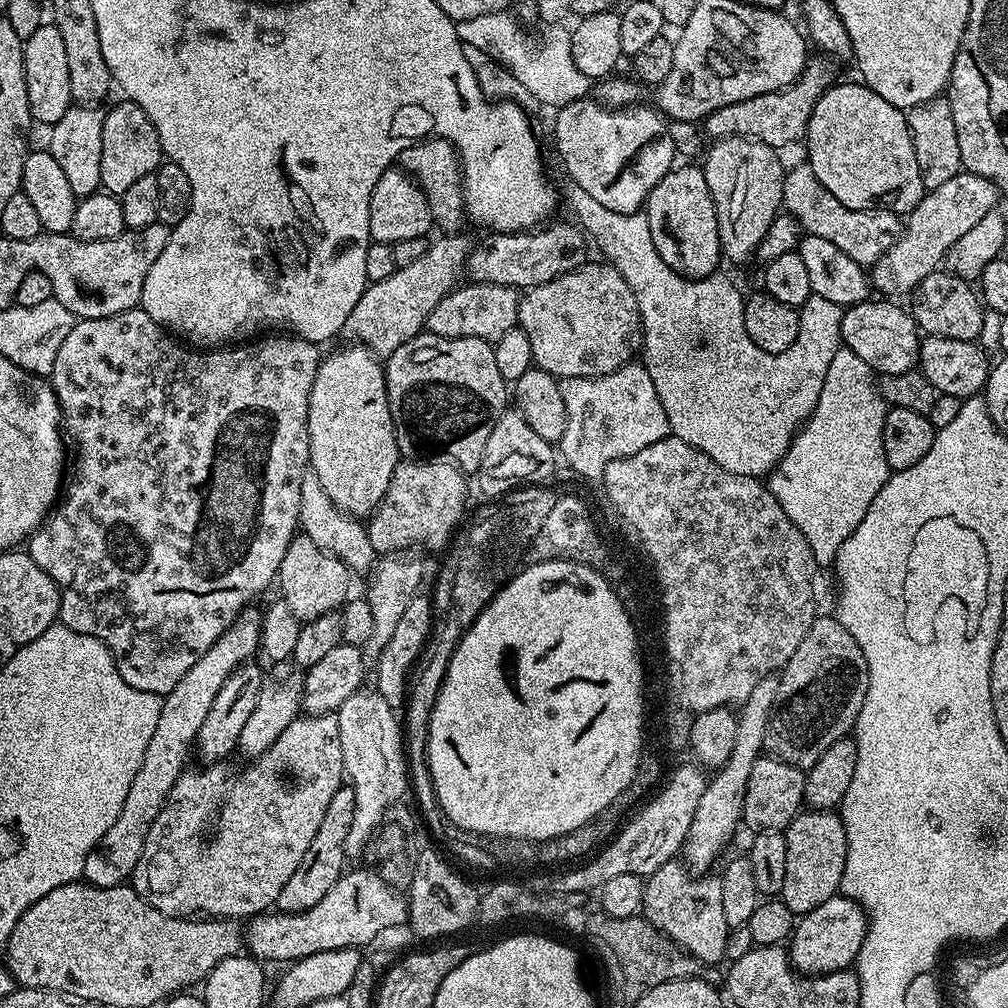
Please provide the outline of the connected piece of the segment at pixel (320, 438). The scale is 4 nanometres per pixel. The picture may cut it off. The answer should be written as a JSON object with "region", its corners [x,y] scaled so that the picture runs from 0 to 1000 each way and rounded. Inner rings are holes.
{"region":[[[353,343],[350,345],[353,345],[350,349],[329,349],[326,353],[324,350],[313,365],[313,374],[306,392],[306,455],[309,471],[313,472],[315,478],[319,478],[319,486],[323,486],[323,490],[327,490],[327,498],[331,498],[331,502],[335,502],[347,512],[364,514],[372,508],[374,502],[379,498],[379,494],[383,490],[383,482],[387,482],[387,474],[399,453],[397,443],[393,438],[391,419],[387,411],[387,399],[383,391],[383,379],[381,378],[381,367],[378,358],[360,344]]]}

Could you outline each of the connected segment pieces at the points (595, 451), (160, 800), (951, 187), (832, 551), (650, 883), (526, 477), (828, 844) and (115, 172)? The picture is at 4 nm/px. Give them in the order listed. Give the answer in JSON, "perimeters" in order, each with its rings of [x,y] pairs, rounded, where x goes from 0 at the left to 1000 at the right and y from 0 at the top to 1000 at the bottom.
{"perimeters":[[[[624,359],[596,373],[562,373],[556,377],[556,386],[562,401],[562,427],[558,427],[554,448],[559,459],[561,456],[583,476],[594,477],[605,458],[665,432],[661,407],[657,407],[653,387],[649,387],[649,375],[645,375],[638,360]]],[[[254,601],[243,603],[218,630],[216,637],[212,637],[212,641],[208,641],[208,645],[204,645],[188,665],[185,665],[181,677],[160,693],[157,720],[153,720],[141,760],[137,768],[133,768],[133,776],[129,776],[129,788],[125,788],[123,803],[117,808],[113,819],[105,823],[98,839],[85,851],[82,872],[86,876],[108,881],[124,876],[134,866],[135,856],[141,851],[141,839],[145,839],[145,827],[149,827],[153,812],[157,812],[169,784],[173,784],[173,776],[177,776],[180,766],[184,765],[187,746],[188,750],[196,724],[200,724],[200,716],[204,716],[204,708],[216,685],[220,685],[224,673],[228,673],[234,663],[247,658],[253,652],[250,650],[255,650],[259,620],[259,604],[254,604]]],[[[954,169],[946,177],[942,177],[942,181],[935,181],[935,185],[918,189],[909,207],[900,211],[895,222],[895,229],[890,233],[889,239],[877,252],[872,254],[868,262],[864,263],[864,285],[868,289],[870,286],[873,289],[870,291],[881,296],[893,296],[889,294],[895,293],[896,290],[897,293],[904,291],[905,287],[911,284],[911,280],[915,280],[915,276],[930,269],[938,261],[942,244],[946,244],[946,240],[950,240],[954,232],[966,228],[966,224],[970,224],[970,220],[989,205],[988,198],[990,199],[990,188],[986,185],[986,181],[959,169]]],[[[834,343],[823,358],[823,367],[819,367],[819,379],[815,379],[815,391],[806,412],[778,453],[761,469],[761,484],[780,506],[780,514],[804,538],[811,561],[828,557],[835,538],[847,530],[863,506],[867,490],[881,477],[883,465],[875,438],[878,408],[870,370],[847,347]]],[[[674,852],[662,853],[653,863],[639,875],[637,887],[637,908],[644,913],[652,923],[661,927],[675,940],[679,940],[688,950],[692,950],[698,956],[713,957],[720,946],[720,931],[724,924],[720,911],[716,904],[716,875],[713,868],[688,867]]],[[[501,407],[498,415],[494,415],[490,427],[486,427],[482,446],[478,446],[478,458],[474,469],[476,484],[484,491],[481,493],[495,494],[513,484],[539,481],[540,475],[551,466],[552,456],[554,460],[549,441],[534,435],[526,419],[522,419],[516,409]]],[[[795,804],[777,824],[780,831],[780,872],[773,892],[789,909],[799,909],[833,885],[835,863],[839,863],[839,823],[825,804]]],[[[120,98],[120,103],[109,106],[101,121],[101,173],[99,187],[118,196],[137,177],[152,174],[161,162],[159,138],[143,110],[132,99]]]]}

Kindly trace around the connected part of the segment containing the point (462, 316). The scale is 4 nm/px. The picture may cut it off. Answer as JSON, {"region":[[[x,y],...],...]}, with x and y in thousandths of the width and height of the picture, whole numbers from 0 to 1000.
{"region":[[[461,281],[444,291],[431,308],[427,308],[423,318],[424,328],[438,335],[478,335],[491,339],[502,331],[502,327],[513,324],[514,304],[517,291],[511,286],[494,284],[493,282]]]}

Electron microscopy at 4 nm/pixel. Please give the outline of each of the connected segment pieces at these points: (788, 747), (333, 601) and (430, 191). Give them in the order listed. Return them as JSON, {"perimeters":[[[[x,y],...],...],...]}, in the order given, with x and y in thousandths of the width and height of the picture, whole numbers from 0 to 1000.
{"perimeters":[[[[813,609],[807,615],[804,625],[800,625],[800,633],[792,637],[792,645],[788,645],[785,653],[778,658],[772,674],[774,680],[766,697],[758,741],[771,754],[787,758],[795,764],[804,763],[812,752],[815,752],[819,743],[827,740],[827,736],[838,733],[848,723],[855,696],[859,692],[859,653],[855,645],[851,645],[851,637],[847,637],[843,625],[839,625],[839,621],[835,621],[828,610]]],[[[295,530],[290,533],[288,542],[280,554],[276,568],[277,590],[284,597],[284,601],[292,605],[299,617],[319,613],[319,609],[340,604],[347,591],[345,571],[347,572],[347,564],[340,556],[329,552],[323,546],[315,546],[315,542],[312,542],[306,532]]],[[[426,137],[415,139],[403,145],[395,156],[395,163],[400,170],[412,179],[413,184],[421,189],[423,200],[427,204],[430,223],[440,232],[452,232],[462,222],[460,208],[460,172],[456,165],[456,152],[444,139]]]]}

